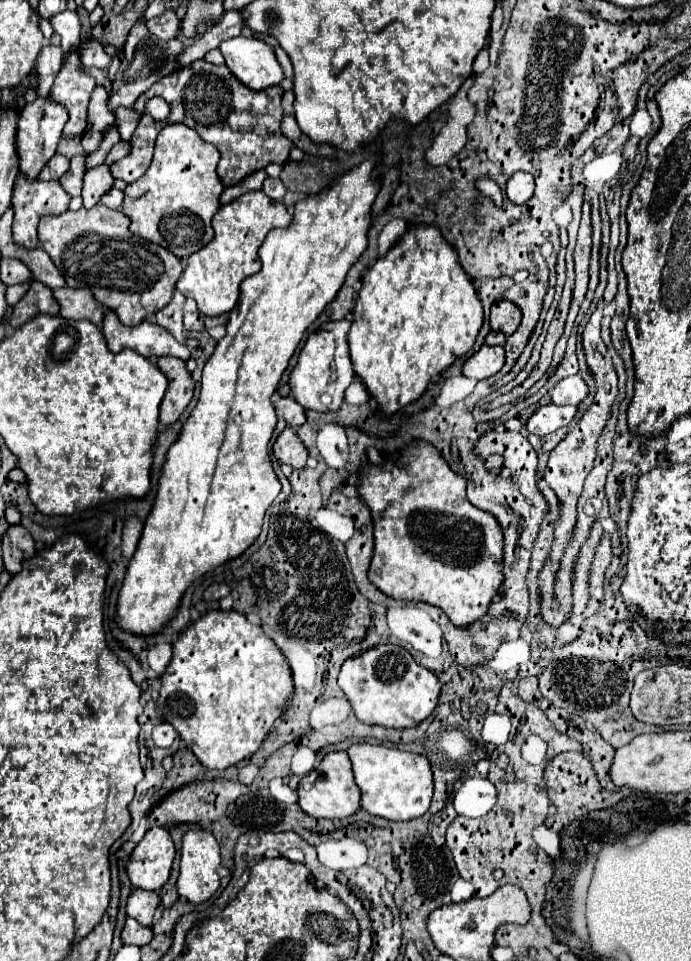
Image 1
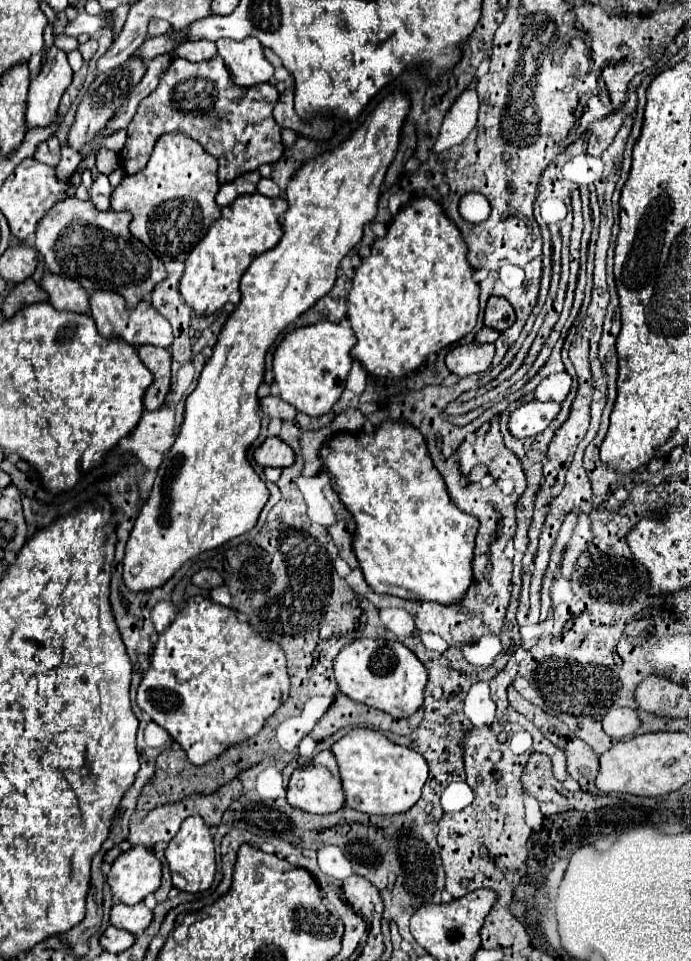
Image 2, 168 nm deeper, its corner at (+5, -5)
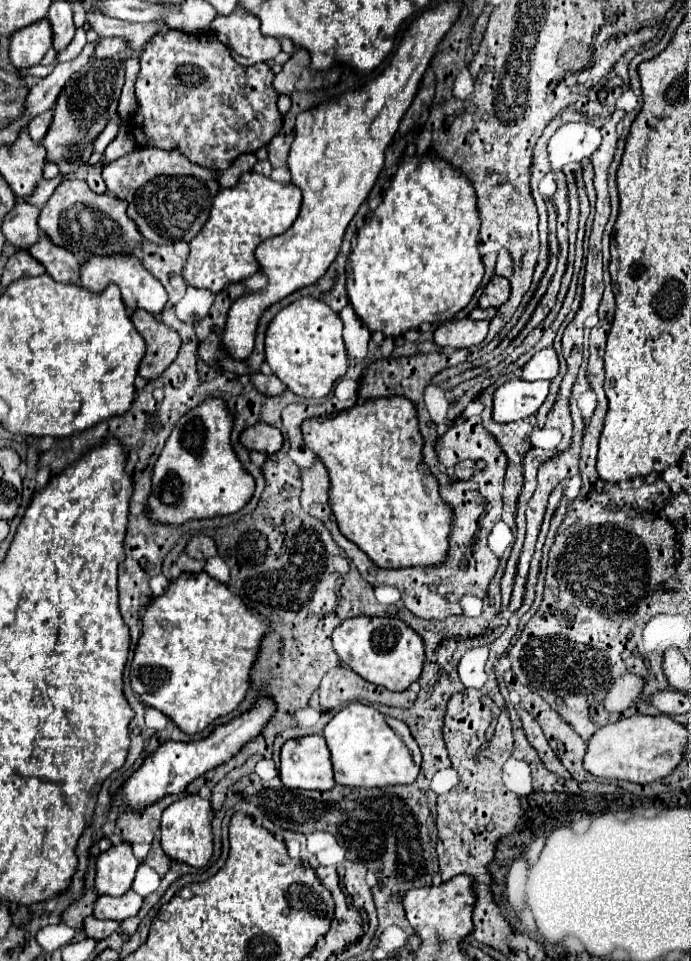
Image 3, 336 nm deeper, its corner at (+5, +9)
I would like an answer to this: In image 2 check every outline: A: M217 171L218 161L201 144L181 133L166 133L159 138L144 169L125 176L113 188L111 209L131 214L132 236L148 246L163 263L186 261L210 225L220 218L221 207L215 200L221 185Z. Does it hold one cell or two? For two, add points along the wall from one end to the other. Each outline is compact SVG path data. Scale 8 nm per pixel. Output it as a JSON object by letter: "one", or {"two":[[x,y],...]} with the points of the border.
{"A":"one"}

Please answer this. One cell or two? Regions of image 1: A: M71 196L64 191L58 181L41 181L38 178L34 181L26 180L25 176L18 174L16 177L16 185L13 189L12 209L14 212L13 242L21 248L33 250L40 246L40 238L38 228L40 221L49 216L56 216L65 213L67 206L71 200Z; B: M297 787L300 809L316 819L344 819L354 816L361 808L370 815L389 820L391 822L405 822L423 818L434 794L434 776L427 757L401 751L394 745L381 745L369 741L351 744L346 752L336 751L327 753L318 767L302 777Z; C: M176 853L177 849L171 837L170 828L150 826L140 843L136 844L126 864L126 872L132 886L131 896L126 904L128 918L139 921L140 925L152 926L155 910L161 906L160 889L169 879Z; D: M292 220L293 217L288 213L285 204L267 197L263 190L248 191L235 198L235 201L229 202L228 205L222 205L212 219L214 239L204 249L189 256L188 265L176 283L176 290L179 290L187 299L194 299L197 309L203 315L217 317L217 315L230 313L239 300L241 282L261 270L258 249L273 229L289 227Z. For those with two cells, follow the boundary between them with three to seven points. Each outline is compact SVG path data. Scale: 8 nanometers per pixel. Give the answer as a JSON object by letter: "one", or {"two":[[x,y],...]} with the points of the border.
{"A":"one","B":{"two":[[346,751],[351,764],[353,779],[359,792],[361,807]]},"C":{"two":[[132,888],[143,888],[159,892]]},"D":"one"}

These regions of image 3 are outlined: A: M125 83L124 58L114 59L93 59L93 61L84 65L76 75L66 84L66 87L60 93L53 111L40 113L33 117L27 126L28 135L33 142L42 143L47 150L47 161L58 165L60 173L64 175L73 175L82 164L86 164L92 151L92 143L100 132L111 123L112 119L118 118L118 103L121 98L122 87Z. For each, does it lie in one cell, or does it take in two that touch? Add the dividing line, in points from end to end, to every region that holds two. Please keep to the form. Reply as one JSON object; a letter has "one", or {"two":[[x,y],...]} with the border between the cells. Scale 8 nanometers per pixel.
{"A":{"two":[[53,111],[51,124],[41,140],[42,142]]}}

